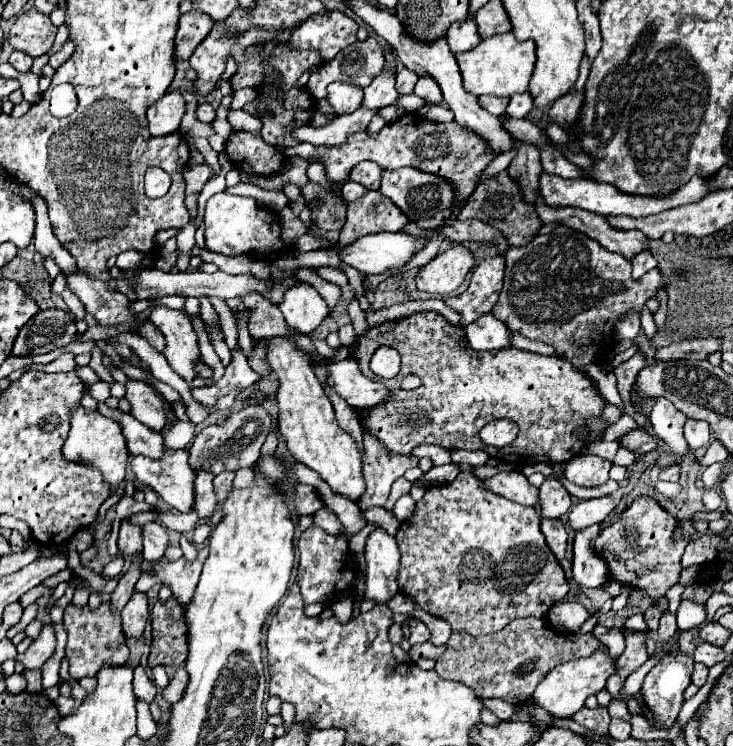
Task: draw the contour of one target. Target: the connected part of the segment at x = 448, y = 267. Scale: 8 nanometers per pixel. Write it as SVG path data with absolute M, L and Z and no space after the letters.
M454 246L432 258L416 276L418 290L432 294L450 294L464 282L476 260L470 248Z

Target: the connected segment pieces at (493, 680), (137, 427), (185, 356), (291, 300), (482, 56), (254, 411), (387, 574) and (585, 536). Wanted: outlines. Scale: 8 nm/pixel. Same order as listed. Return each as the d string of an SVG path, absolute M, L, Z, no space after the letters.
M518 618L500 632L490 636L470 636L454 632L446 652L436 660L436 674L444 680L456 680L470 686L478 698L502 698L510 704L530 700L540 680L562 662L592 656L602 642L590 632L576 636L572 632L556 632L546 618Z
M104 402L98 404L98 410L100 410L102 416L112 418L114 422L120 424L122 434L124 434L126 444L128 444L128 452L132 456L134 454L144 454L144 456L154 456L154 458L162 456L164 440L162 440L162 436L158 432L144 426L132 414L126 414L120 408L108 408Z
M158 304L150 312L150 322L154 322L166 336L166 350L162 354L166 356L170 368L186 382L192 382L194 358L200 358L200 350L190 316L184 310L172 310Z
M302 280L286 290L278 308L282 310L286 322L302 334L316 330L320 322L330 314L330 308L326 306L318 290Z
M508 32L508 34L498 34L498 36L482 40L474 50L456 54L456 60L464 78L464 88L470 94L512 96L512 94L528 90L528 80L532 76L534 62L536 62L536 44L534 40L520 42L516 40L512 32Z
M246 406L240 412L232 414L224 424L208 426L200 434L196 434L194 442L188 448L190 454L188 464L194 472L206 470L214 476L220 472L236 472L240 468L252 468L260 458L260 448L270 432L270 426L272 426L270 414L262 406Z
M376 528L366 540L366 592L364 600L374 600L376 604L388 604L398 590L398 566L400 552L396 538Z
M590 526L586 530L578 530L574 538L574 580L582 586L602 586L608 582L608 564L602 556L598 556L590 542L600 534L600 526Z

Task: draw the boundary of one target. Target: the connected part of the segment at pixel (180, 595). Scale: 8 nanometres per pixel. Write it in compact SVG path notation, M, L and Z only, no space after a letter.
M202 548L194 562L178 560L172 564L154 564L152 570L156 574L142 574L134 590L148 592L154 584L168 584L172 588L172 594L182 602L182 606L186 606L186 602L190 602L190 598L196 590L196 584L200 580L200 572L202 572L202 564L206 558L208 558L208 548Z

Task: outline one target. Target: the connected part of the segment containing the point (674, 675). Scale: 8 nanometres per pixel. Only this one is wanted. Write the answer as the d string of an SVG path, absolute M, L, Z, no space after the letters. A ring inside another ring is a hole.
M668 654L662 662L658 662L646 676L644 686L640 690L642 700L650 712L650 726L652 728L670 728L676 722L676 716L684 704L684 690L690 686L690 676L694 670L694 660L692 656L686 654Z

